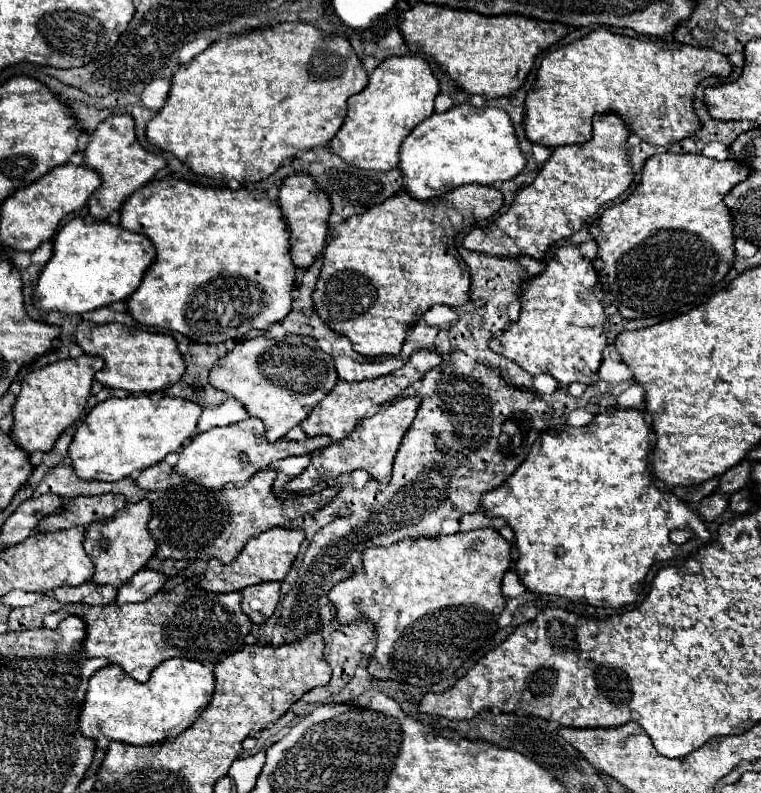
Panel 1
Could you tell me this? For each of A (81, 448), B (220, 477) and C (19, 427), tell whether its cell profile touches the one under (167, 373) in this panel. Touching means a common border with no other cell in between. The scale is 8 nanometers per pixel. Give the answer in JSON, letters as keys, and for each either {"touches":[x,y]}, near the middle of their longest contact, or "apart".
{"A":{"touches":[138,394]},"B":"apart","C":{"touches":[102,367]}}

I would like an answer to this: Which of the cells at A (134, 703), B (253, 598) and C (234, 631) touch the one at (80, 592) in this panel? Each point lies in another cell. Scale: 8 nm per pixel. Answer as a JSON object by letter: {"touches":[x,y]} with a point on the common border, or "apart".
{"A":"apart","B":"apart","C":{"touches":[91,604]}}

